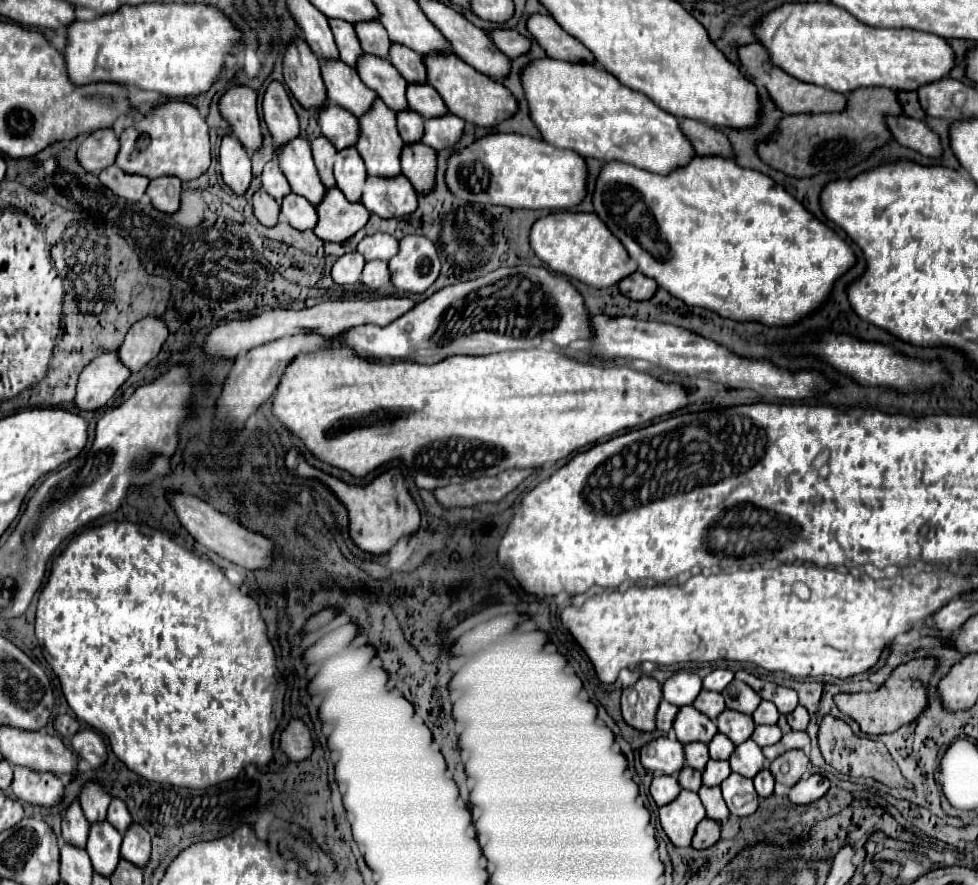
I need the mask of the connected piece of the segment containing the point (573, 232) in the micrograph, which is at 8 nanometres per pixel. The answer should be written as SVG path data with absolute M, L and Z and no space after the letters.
M555 211L541 217L531 229L531 247L535 255L549 265L555 273L573 277L597 289L617 285L625 275L637 271L637 263L629 257L627 249L609 233L609 227L595 213Z

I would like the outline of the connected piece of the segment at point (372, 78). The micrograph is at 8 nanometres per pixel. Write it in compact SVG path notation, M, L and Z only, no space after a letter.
M363 55L359 59L357 73L361 75L363 83L369 89L379 93L379 97L385 101L389 109L393 109L395 113L409 109L405 99L409 83L401 77L401 73L397 73L397 69L393 69L393 65L387 59L379 59L375 55Z

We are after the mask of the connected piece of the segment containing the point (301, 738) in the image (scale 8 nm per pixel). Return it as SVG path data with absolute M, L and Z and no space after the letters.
M295 719L289 723L281 735L281 749L291 761L303 761L313 753L313 737L303 721Z

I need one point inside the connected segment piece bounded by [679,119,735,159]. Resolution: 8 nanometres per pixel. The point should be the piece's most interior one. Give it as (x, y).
(707, 141)

